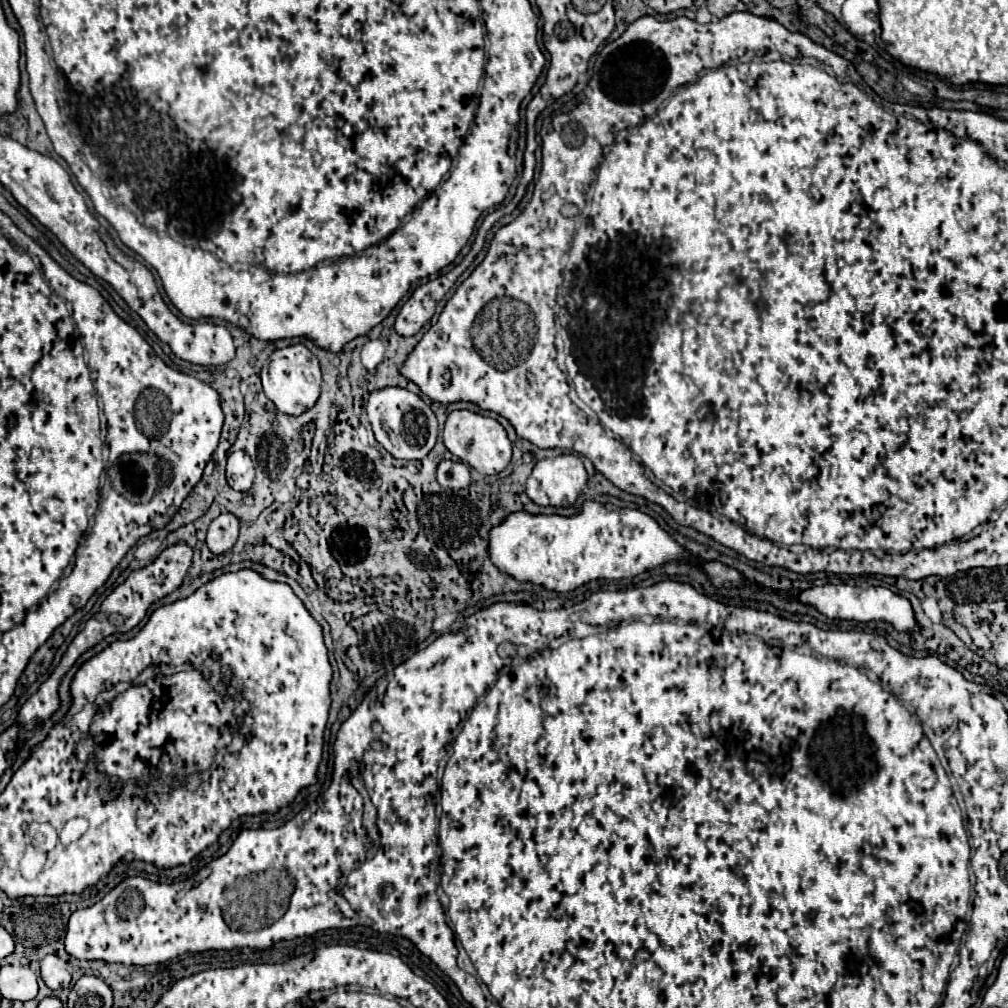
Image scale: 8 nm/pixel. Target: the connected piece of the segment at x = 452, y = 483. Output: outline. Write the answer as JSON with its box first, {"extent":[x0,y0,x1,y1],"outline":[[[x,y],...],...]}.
{"extent":[437,459,471,489],"outline":[[[443,459],[437,465],[437,481],[439,481],[439,485],[449,487],[449,489],[465,489],[471,483],[469,467],[461,461]]]}

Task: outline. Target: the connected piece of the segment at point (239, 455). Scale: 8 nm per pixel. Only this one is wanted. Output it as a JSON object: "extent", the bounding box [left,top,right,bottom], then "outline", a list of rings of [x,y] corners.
{"extent":[227,451,255,491],"outline":[[[233,451],[227,457],[227,483],[235,491],[249,491],[255,477],[255,467],[245,451]]]}

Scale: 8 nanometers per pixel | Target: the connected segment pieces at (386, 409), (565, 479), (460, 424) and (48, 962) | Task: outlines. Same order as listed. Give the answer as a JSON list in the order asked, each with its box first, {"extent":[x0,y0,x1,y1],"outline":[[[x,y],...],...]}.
[{"extent":[367,387,437,459],"outline":[[[383,387],[369,395],[367,417],[375,439],[397,459],[423,459],[437,441],[437,419],[431,407],[415,393],[401,387]]]},{"extent":[527,453,587,505],"outline":[[[565,453],[535,463],[527,479],[527,495],[537,505],[573,505],[587,485],[587,471],[579,457]]]},{"extent":[443,409,513,475],"outline":[[[459,409],[447,415],[445,427],[443,427],[443,443],[455,457],[469,463],[481,475],[497,475],[511,461],[513,447],[503,425],[497,419],[491,419],[491,417],[485,417],[467,409]]]},{"extent":[41,955,71,989],"outline":[[[47,955],[41,961],[41,979],[49,989],[65,989],[71,983],[71,971],[57,955]]]}]

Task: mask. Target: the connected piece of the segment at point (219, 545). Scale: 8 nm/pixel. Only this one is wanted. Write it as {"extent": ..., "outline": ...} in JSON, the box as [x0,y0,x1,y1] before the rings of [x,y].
{"extent":[207,513,239,555],"outline":[[[221,513],[211,521],[207,531],[207,547],[219,555],[229,551],[239,535],[239,519],[233,513]]]}

